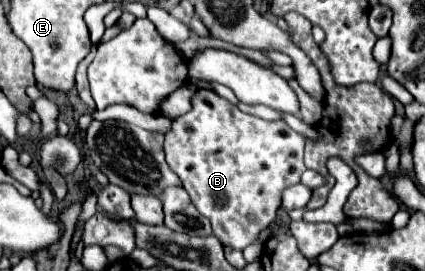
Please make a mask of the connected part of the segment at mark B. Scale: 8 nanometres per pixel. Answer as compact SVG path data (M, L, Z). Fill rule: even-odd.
M205 89L195 93L193 109L173 119L171 131L165 135L167 163L183 181L183 189L189 193L199 213L211 221L213 235L221 241L221 245L239 251L251 245L257 235L275 221L283 189L299 183L301 173L307 169L303 165L303 147L303 135L295 133L285 121L265 121L247 115L239 111L237 105Z

